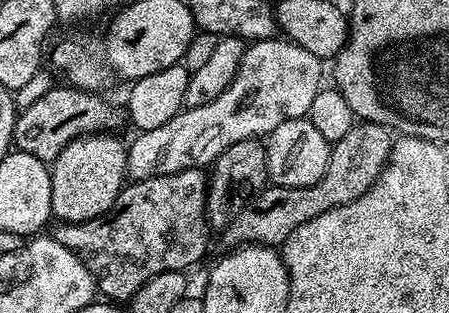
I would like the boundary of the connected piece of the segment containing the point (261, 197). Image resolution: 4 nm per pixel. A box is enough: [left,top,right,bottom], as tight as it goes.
[221,121,394,248]

